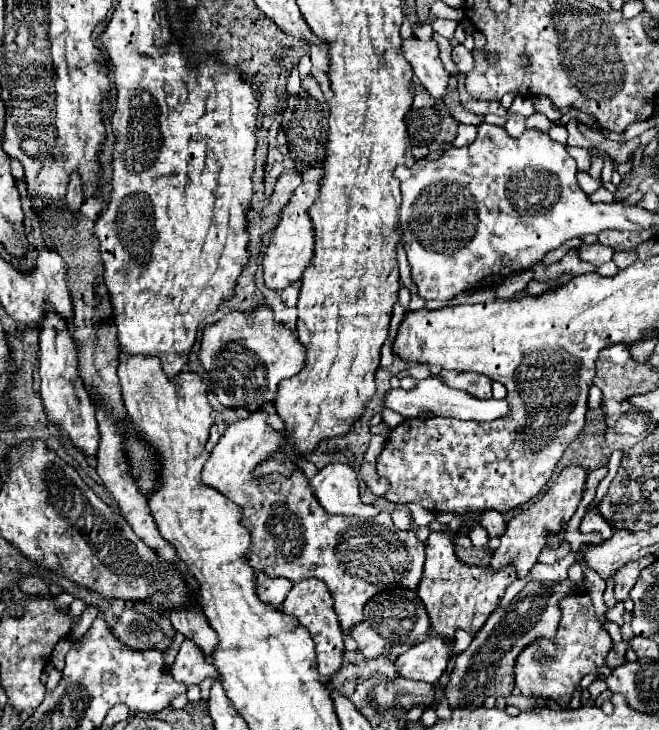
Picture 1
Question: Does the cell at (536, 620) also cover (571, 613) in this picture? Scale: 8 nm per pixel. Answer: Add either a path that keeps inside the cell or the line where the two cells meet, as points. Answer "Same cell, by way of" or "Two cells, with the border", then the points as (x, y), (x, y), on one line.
Two cells, with the border (515, 687), (514, 665), (518, 655), (521, 654), (524, 647), (529, 646), (536, 639), (554, 638), (562, 618), (559, 602), (576, 592)

